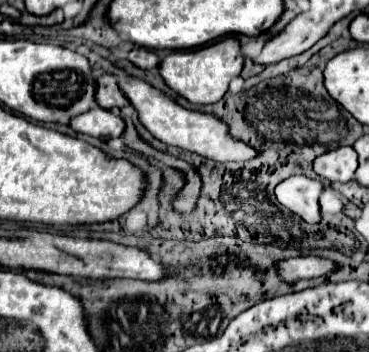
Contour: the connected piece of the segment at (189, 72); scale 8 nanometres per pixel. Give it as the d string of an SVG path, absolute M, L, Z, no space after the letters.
M226 35L206 47L192 49L192 51L174 51L166 55L160 63L160 75L164 77L166 85L186 97L194 105L208 105L216 103L228 91L228 83L240 75L244 65L244 55L240 51L240 39L236 35Z

